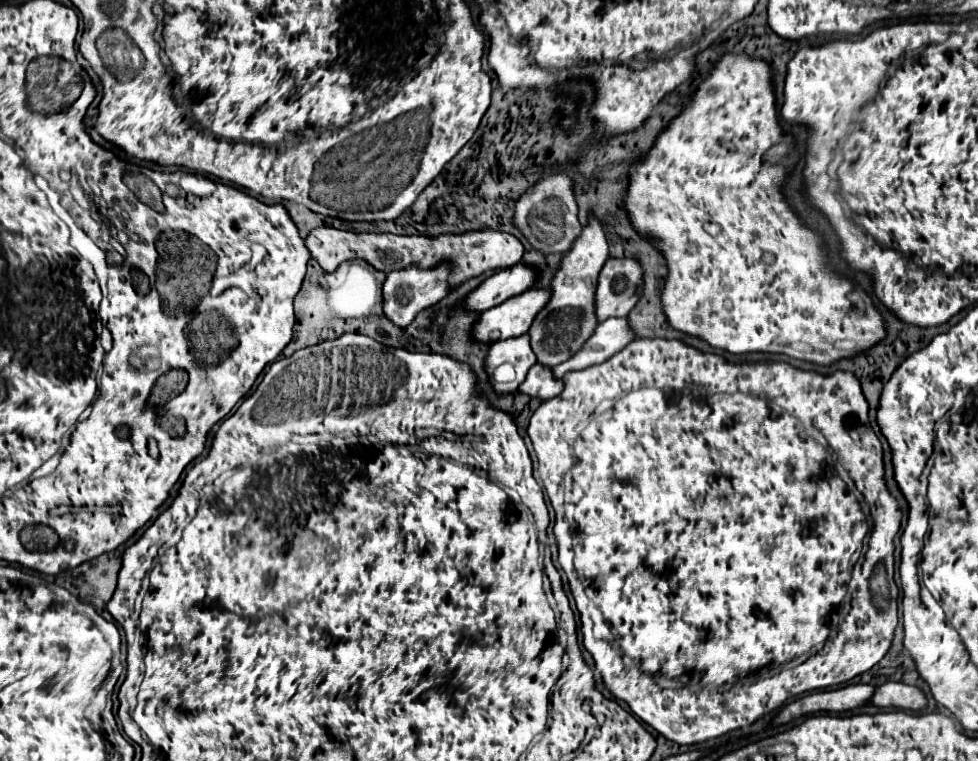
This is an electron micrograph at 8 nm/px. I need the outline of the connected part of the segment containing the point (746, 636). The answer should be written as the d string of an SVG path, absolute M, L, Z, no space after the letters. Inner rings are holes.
M636 339L636 341L628 343L622 351L618 351L614 357L610 357L608 361L604 361L600 365L592 365L592 367L576 371L576 373L568 373L562 381L564 381L564 391L558 397L544 401L530 417L528 435L530 435L534 449L536 449L536 455L538 455L540 479L546 487L546 494L555 511L553 531L558 547L558 559L562 563L562 569L568 575L570 591L576 601L576 609L580 613L583 646L594 657L596 669L600 671L604 685L610 689L610 693L616 699L628 703L630 709L634 711L634 715L638 715L644 723L648 723L660 735L664 735L666 739L670 739L678 745L696 745L696 743L704 743L708 739L716 739L728 731L750 727L762 715L778 711L788 699L794 699L802 693L820 691L820 689L826 689L832 685L842 685L842 683L854 679L856 675L872 669L888 653L888 649L892 645L894 629L898 623L896 597L898 597L899 589L894 583L894 557L892 557L892 553L894 553L894 537L900 531L902 511L900 511L896 499L886 489L884 465L882 465L882 443L868 423L868 403L866 403L862 389L860 389L860 383L854 379L854 375L844 373L844 371L836 371L832 375L820 375L814 371L794 369L788 363L774 363L774 361L732 365L732 363L726 363L720 355L702 353L702 351L686 347L684 343L674 341L674 339ZM664 379L666 381L672 379L672 383L682 383L682 389L678 389L678 391L658 389L656 383L660 383ZM732 383L738 383L738 391L726 393ZM758 395L764 395L764 397L786 395L788 407L780 409L776 405L770 405L766 399L760 399ZM606 399L616 401L616 409L596 413L598 405ZM800 419L808 419L824 435L824 439L828 441L828 447L836 455L838 463L848 471L856 489L864 495L866 503L870 505L872 533L866 541L868 549L866 549L864 557L868 557L868 561L872 561L872 565L876 565L876 561L884 561L884 569L890 577L890 599L888 599L888 607L882 611L872 605L870 589L856 589L852 593L852 607L848 611L848 617L842 615L842 599L846 597L846 591L848 591L850 573L852 573L854 563L862 555L862 541L868 535L870 525L868 525L854 493L846 487L844 481L840 481L836 475L830 475L830 471L832 471L830 453L818 441L814 441L812 437L808 437L804 433Z

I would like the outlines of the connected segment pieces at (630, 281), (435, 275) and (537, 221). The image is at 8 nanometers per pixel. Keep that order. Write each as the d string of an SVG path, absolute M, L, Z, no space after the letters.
M608 259L600 271L594 307L598 323L608 317L626 317L640 297L642 267L636 259Z
M402 269L400 273L386 275L386 281L382 285L384 315L400 329L408 327L422 309L436 305L450 293L450 289L444 289L444 277L448 277L446 269Z
M560 175L544 177L534 187L530 187L516 203L516 211L512 217L512 225L526 237L532 249L540 251L544 257L554 253L566 253L576 237L582 233L582 225L578 223L578 207L572 193L572 181Z

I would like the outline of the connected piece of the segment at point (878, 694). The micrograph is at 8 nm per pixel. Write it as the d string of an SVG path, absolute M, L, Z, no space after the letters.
M884 683L876 687L868 703L876 707L896 707L906 711L918 711L926 705L926 697L918 687L910 687L904 683Z

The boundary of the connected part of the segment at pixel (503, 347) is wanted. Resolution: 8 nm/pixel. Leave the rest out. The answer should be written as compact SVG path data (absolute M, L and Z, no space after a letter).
M520 335L514 339L504 339L498 343L492 343L486 357L484 357L484 369L488 373L488 377L492 377L494 369L504 363L510 361L516 367L516 379L512 383L494 383L494 393L496 395L508 395L514 393L520 383L524 381L528 369L536 363L536 355L532 353L528 335Z

